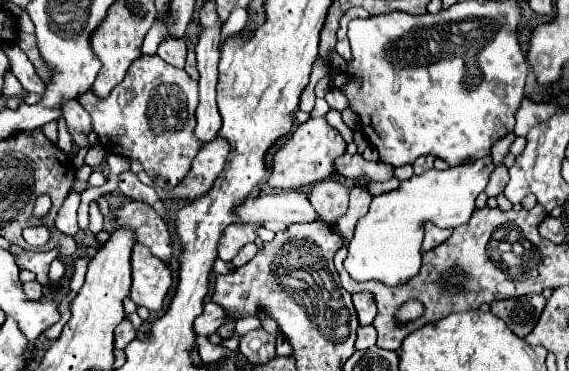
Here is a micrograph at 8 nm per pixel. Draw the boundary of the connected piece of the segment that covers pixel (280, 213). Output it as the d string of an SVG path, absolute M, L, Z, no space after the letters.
M281 191L271 195L259 195L247 199L237 209L239 221L283 221L291 223L311 223L317 221L317 211L311 207L309 199L297 191Z

